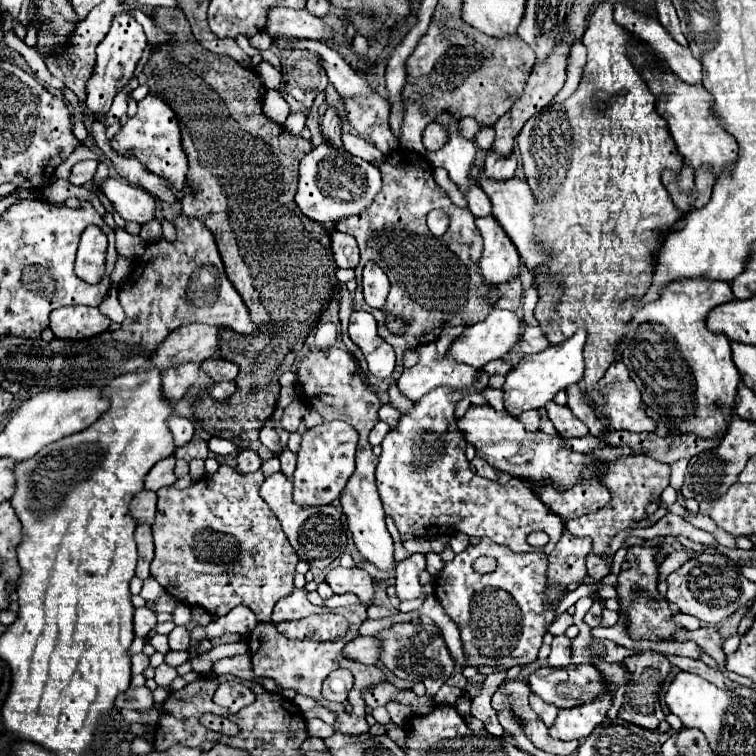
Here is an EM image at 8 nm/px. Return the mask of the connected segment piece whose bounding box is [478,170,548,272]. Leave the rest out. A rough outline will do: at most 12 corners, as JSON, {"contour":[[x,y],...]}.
{"contour":[[488,180],[478,186],[492,216],[534,272],[548,254],[534,242],[534,196],[526,180]]}

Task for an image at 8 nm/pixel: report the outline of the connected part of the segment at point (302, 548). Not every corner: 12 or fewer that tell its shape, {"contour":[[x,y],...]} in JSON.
{"contour":[[282,472],[260,496],[300,560],[332,562],[346,550],[336,506],[294,504]]}

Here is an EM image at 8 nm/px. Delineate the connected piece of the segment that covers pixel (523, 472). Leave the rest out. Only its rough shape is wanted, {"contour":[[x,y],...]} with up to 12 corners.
{"contour":[[488,404],[456,424],[476,456],[560,490],[592,460]]}

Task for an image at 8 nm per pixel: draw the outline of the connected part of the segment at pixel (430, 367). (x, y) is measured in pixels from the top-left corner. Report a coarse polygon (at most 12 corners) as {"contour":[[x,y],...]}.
{"contour":[[435,343],[418,348],[398,388],[412,402],[438,386],[466,390],[476,370],[436,360]]}

